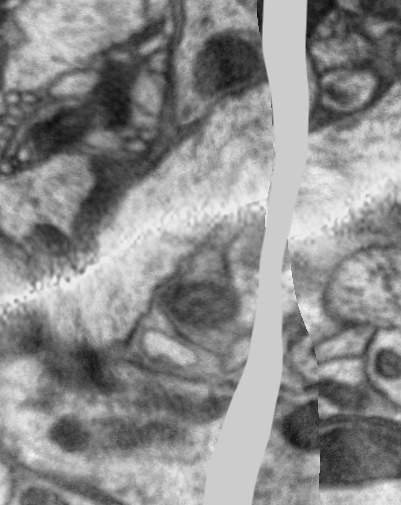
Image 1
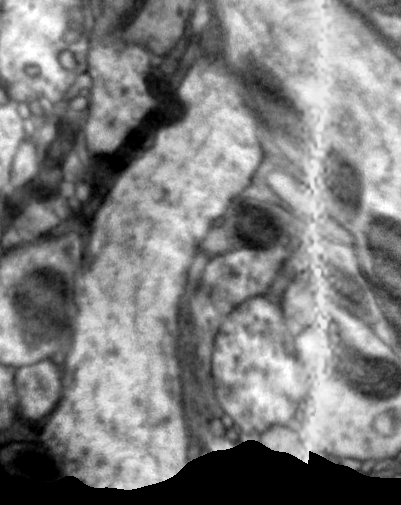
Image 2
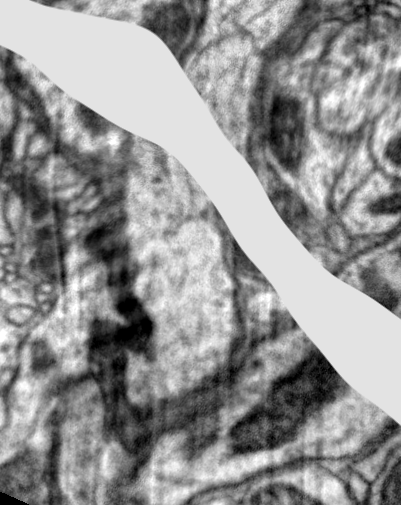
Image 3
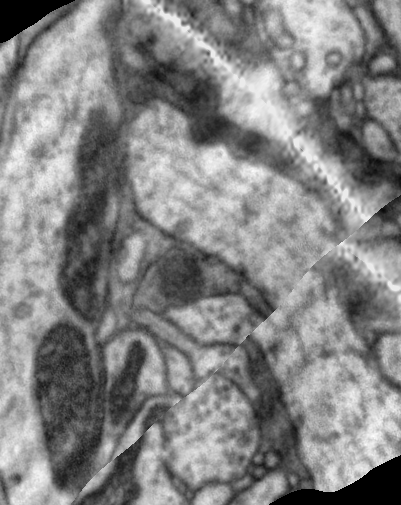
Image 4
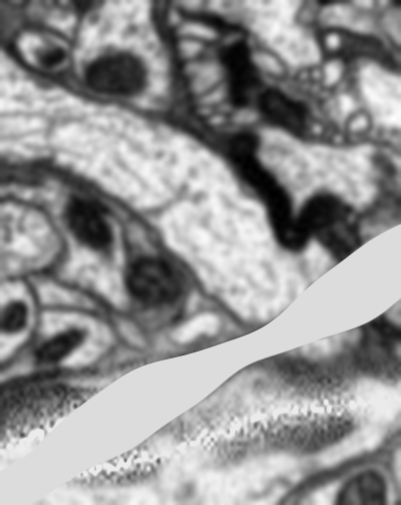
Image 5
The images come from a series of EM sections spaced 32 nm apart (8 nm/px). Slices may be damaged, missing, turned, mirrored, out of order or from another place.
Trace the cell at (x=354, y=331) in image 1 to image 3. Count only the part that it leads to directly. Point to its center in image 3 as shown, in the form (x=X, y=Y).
(x=359, y=167)

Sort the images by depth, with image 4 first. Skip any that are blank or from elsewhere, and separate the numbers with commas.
4, 2, 1, 5, 3

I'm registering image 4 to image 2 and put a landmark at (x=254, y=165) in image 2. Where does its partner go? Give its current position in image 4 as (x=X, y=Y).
(x=150, y=219)

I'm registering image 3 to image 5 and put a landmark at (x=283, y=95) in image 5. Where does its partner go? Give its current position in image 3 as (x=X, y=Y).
(x=33, y=244)

